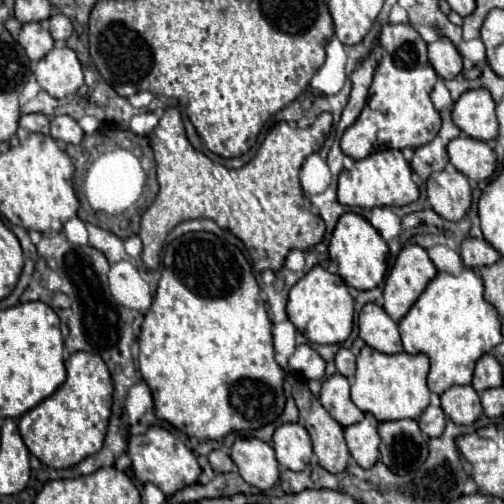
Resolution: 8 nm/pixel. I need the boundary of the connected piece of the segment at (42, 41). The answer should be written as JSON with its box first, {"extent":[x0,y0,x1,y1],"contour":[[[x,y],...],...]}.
{"extent":[18,22,54,62],"contour":[[[28,22],[20,30],[18,44],[26,50],[28,58],[36,62],[36,60],[44,58],[52,50],[54,40],[52,40],[46,24],[42,24],[42,22]]]}

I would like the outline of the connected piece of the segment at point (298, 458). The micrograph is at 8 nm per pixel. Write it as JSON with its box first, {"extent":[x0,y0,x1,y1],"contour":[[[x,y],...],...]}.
{"extent":[274,422,312,470],"contour":[[[288,422],[276,428],[274,436],[274,450],[278,464],[288,470],[302,470],[312,456],[312,446],[310,446],[310,436],[306,428],[300,422]]]}

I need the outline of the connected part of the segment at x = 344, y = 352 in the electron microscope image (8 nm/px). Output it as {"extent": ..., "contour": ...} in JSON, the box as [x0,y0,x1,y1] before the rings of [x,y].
{"extent":[336,348,356,378],"contour":[[[340,348],[336,354],[336,368],[342,376],[352,378],[356,372],[356,356],[348,348]]]}

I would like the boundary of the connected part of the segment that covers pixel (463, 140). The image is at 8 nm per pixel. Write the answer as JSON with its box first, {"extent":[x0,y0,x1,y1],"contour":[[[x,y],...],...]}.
{"extent":[448,134,496,182],"contour":[[[466,134],[450,140],[448,156],[456,170],[476,182],[490,178],[496,170],[496,154],[492,152],[492,148],[486,142],[470,138]]]}

